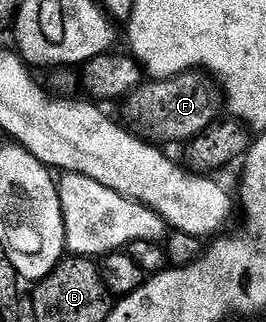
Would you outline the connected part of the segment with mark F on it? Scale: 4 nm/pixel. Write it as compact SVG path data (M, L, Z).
M191 71L139 84L125 98L124 104L127 117L136 124L151 125L156 132L174 141L189 143L219 120L220 89L213 76L202 71Z

